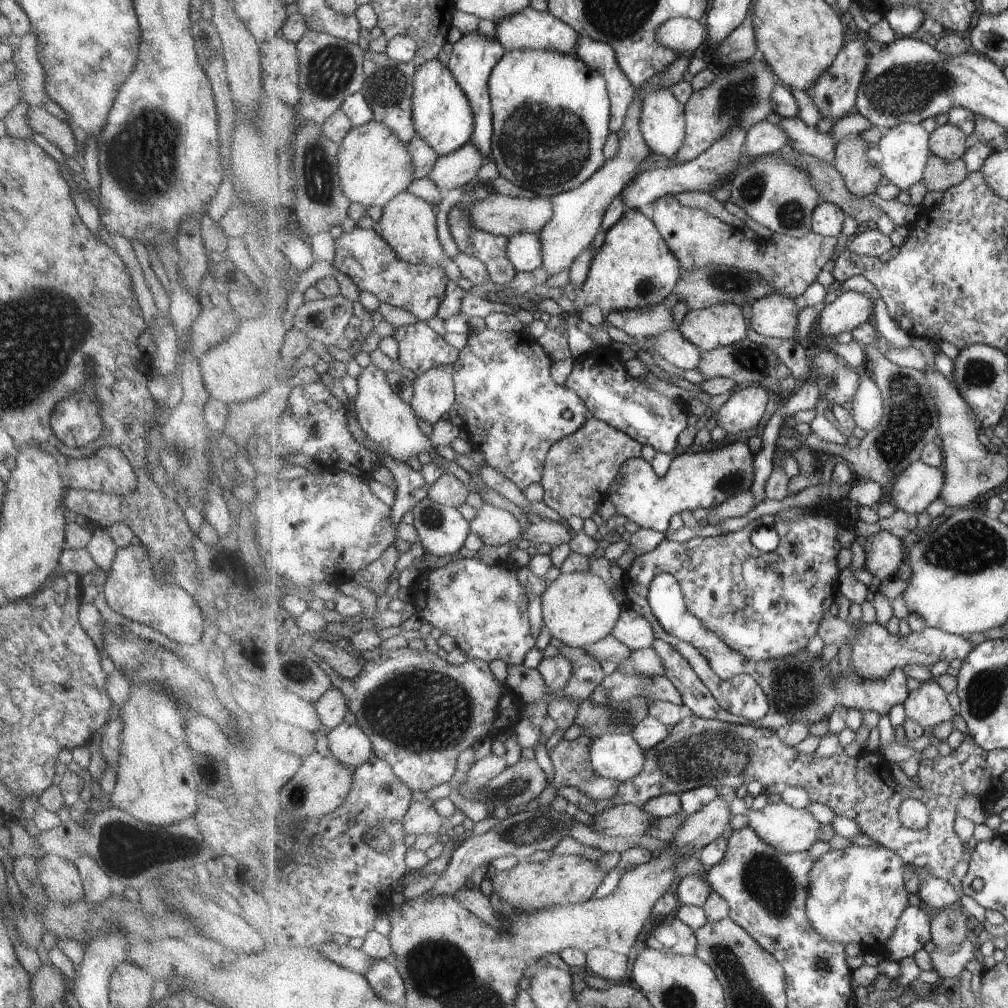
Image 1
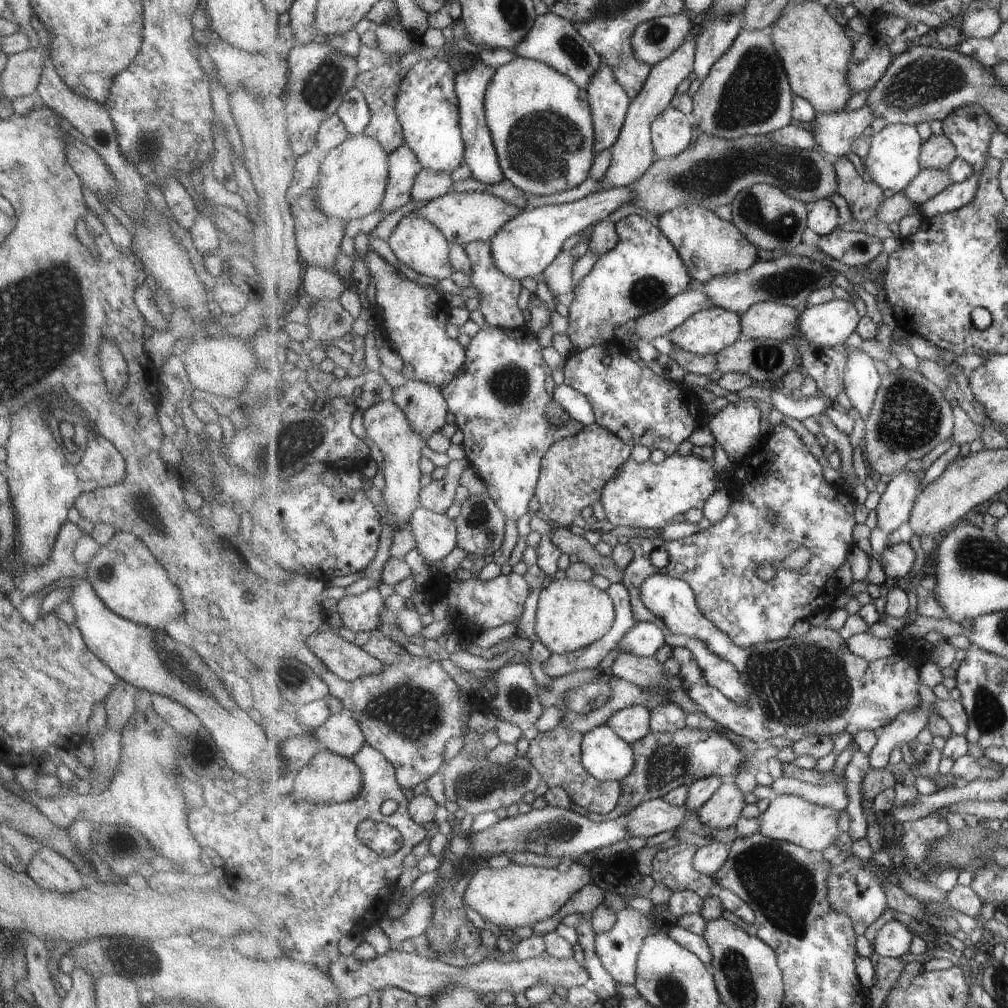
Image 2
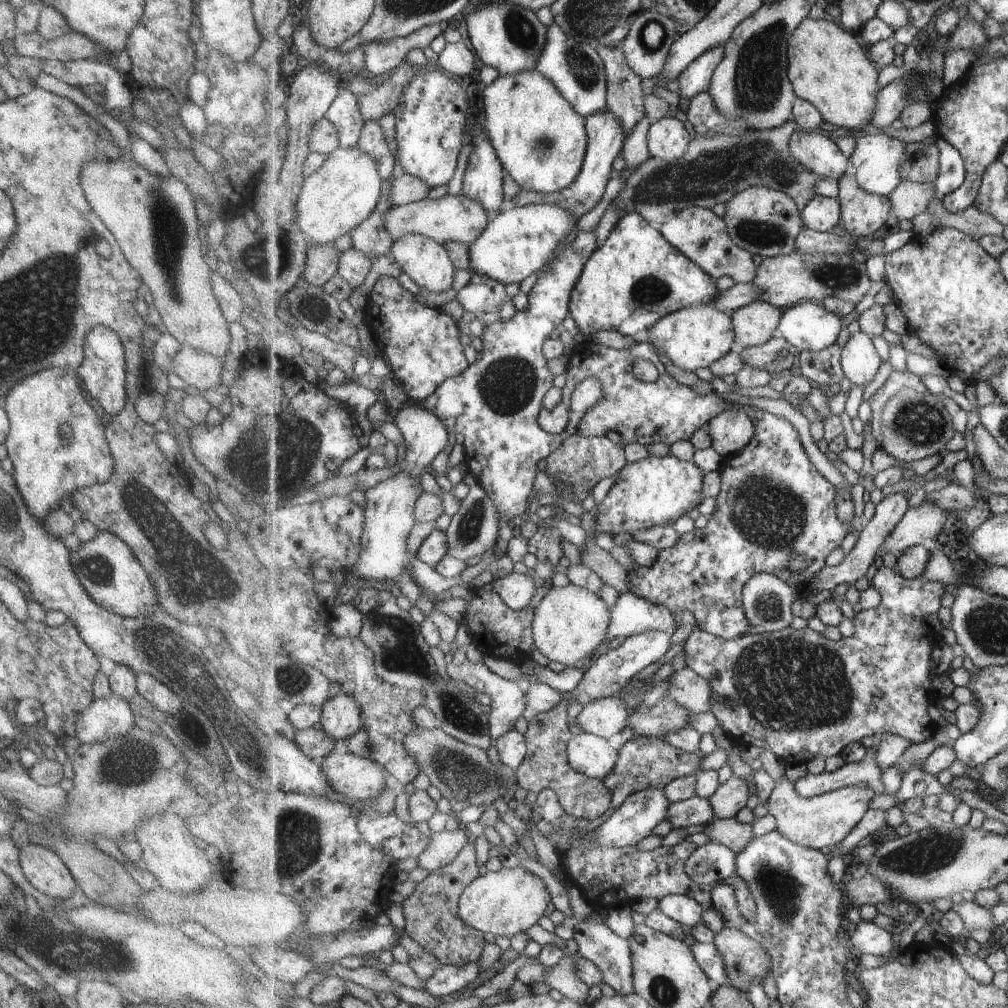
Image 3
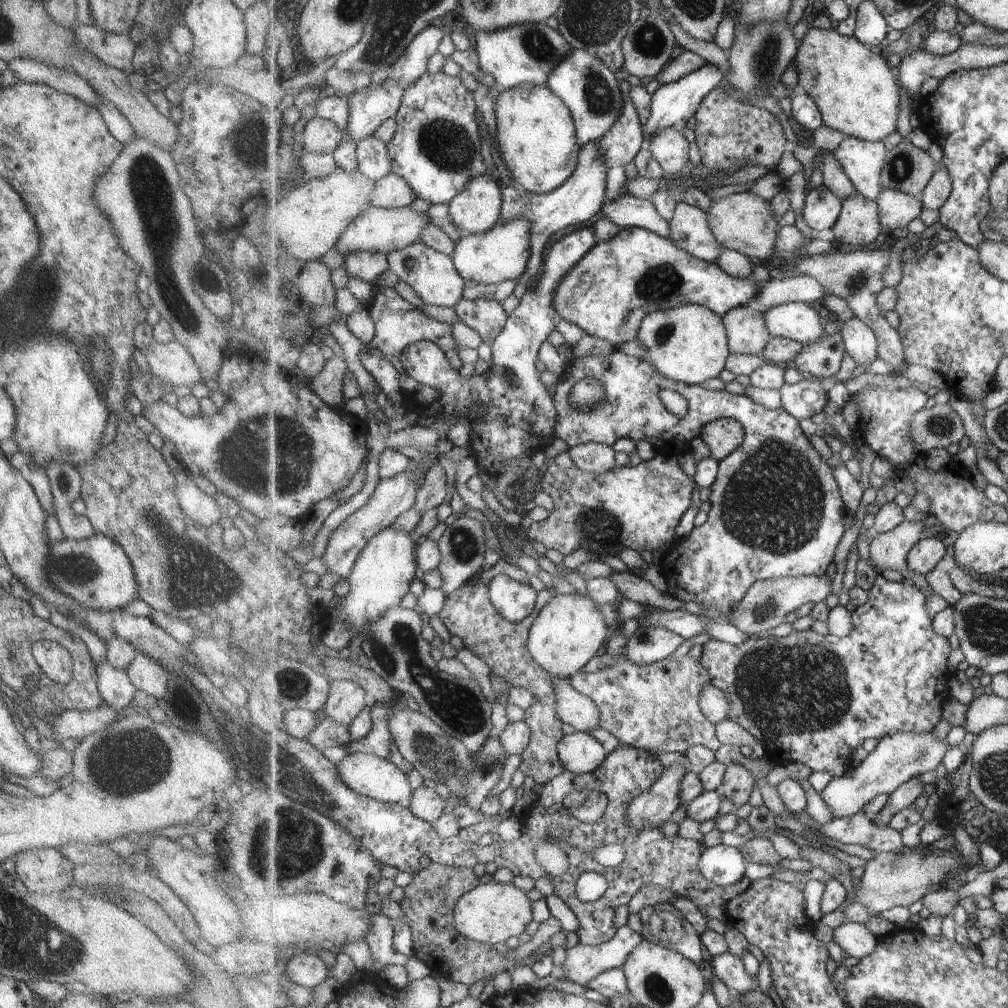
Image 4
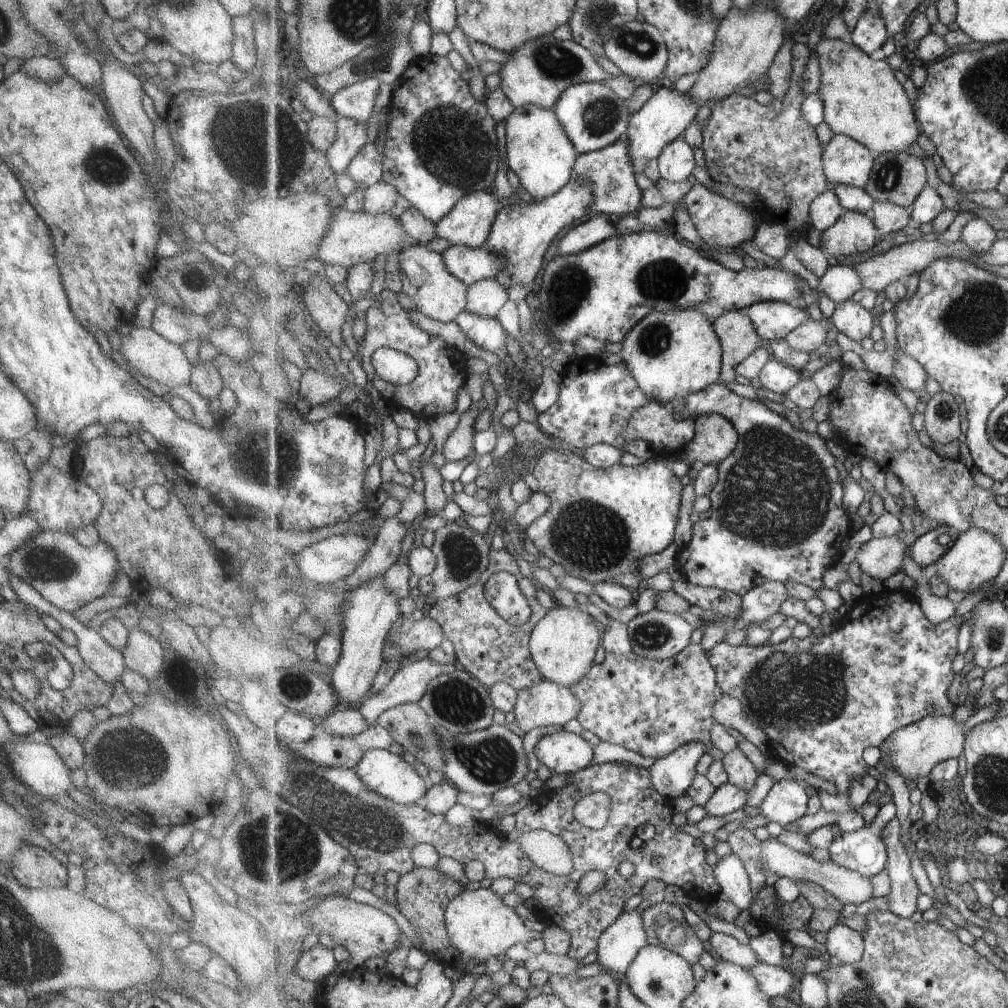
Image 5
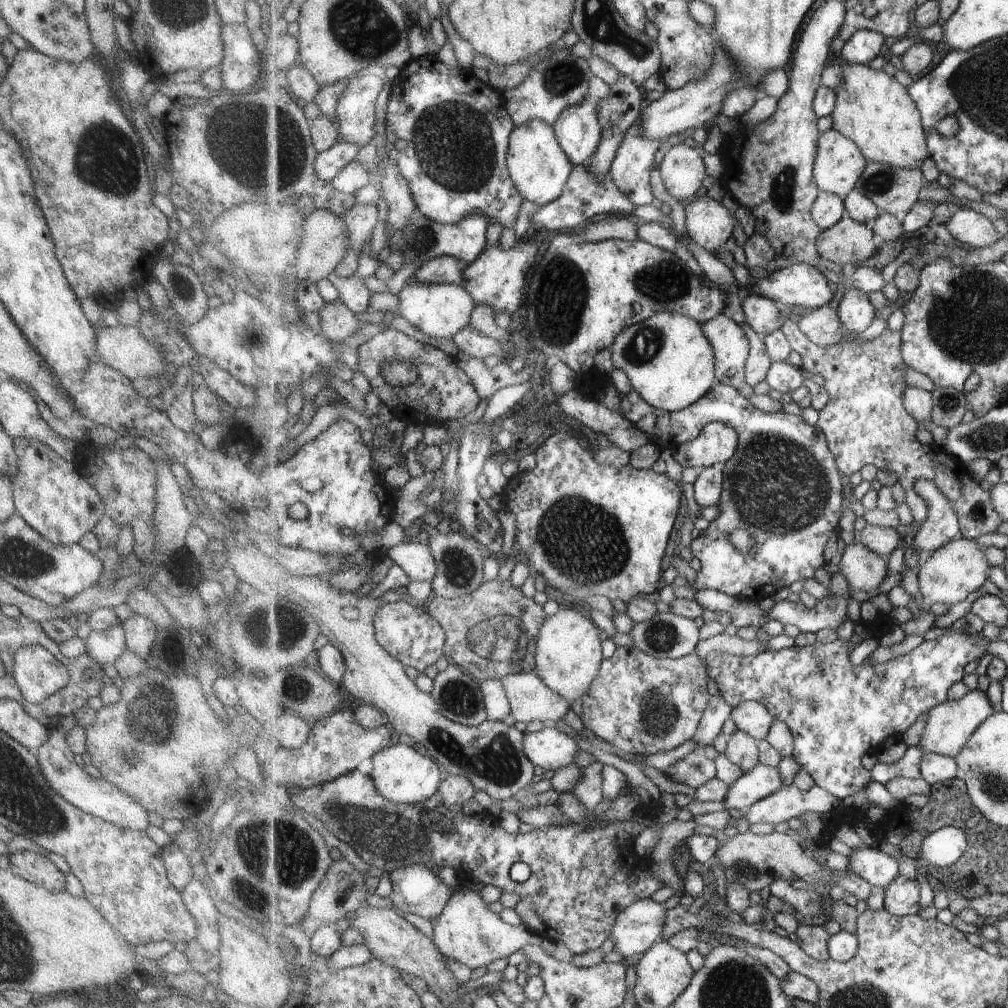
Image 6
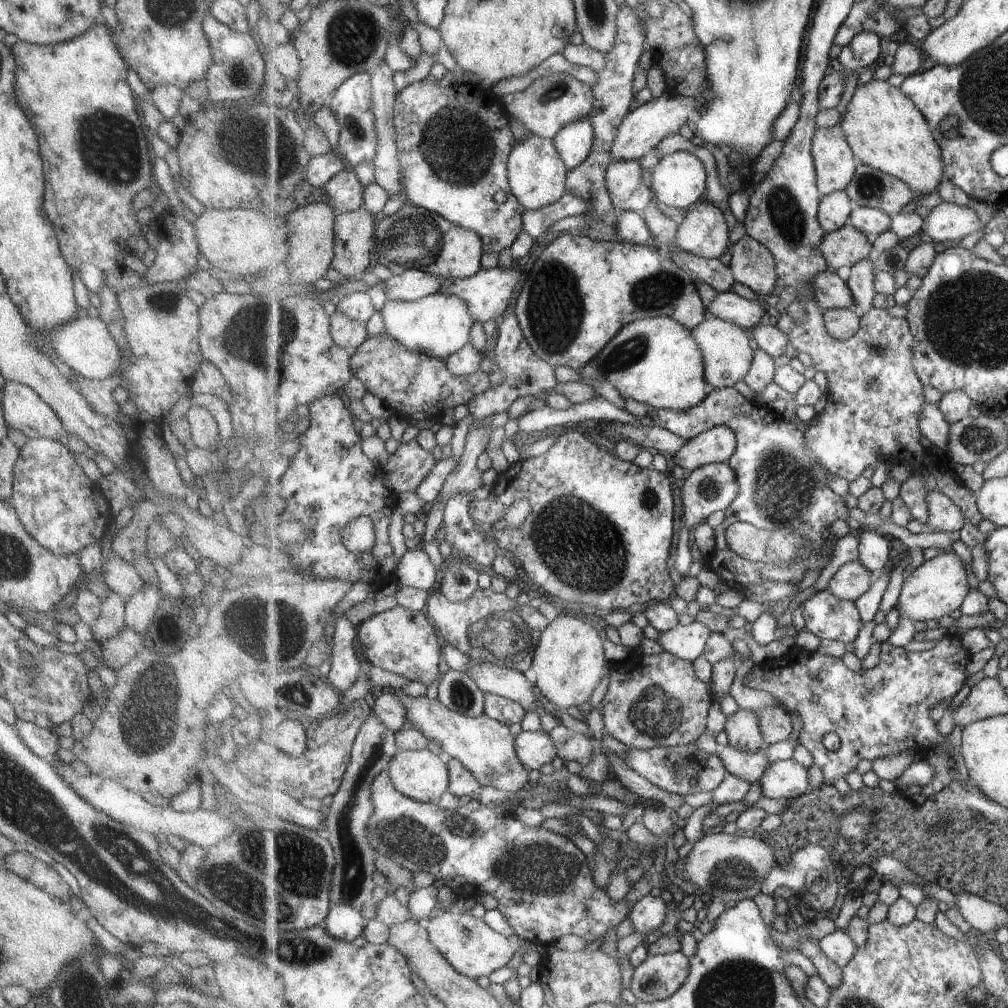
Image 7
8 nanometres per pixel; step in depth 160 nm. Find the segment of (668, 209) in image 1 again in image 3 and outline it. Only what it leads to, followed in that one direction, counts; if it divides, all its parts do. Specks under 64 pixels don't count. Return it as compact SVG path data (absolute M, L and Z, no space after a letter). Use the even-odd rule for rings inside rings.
M689 207L675 213L667 222L659 226L661 234L675 247L680 249L689 260L698 264L716 281L721 277L733 277L738 283L751 283L757 276L758 266L753 262L753 256L741 248L731 238L727 221L717 216L713 210L705 207Z

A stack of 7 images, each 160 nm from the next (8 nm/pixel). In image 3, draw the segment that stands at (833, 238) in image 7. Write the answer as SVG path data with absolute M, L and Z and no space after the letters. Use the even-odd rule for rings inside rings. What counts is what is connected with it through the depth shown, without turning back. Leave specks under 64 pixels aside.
M845 175L838 182L842 222L851 238L877 232L889 216L892 206L888 196L867 192L855 175Z

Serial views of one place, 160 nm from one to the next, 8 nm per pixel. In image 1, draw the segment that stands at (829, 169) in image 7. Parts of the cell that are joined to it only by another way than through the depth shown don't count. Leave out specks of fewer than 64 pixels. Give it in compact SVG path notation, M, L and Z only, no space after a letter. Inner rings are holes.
M903 123L896 128L891 127L887 136L883 134L883 140L878 142L878 148L881 148L881 152L885 154L885 160L883 160L884 174L893 184L897 184L901 191L908 191L913 184L924 180L928 160L933 153L930 138L931 135L923 128L923 124Z

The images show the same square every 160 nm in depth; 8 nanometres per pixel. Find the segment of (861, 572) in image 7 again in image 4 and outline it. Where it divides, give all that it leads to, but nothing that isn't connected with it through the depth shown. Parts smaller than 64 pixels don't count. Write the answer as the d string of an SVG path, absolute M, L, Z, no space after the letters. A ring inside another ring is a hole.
M904 520L893 530L874 534L869 550L871 560L880 570L897 570L903 577L911 579L928 597L933 590L927 582L926 575L911 571L906 561L915 544L923 540L923 534L925 522Z

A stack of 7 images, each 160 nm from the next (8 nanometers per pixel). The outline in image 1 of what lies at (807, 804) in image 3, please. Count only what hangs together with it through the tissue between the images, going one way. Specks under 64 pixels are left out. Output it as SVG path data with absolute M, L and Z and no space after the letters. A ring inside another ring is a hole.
M787 803L768 804L765 808L748 814L749 825L755 832L772 847L792 855L799 851L807 851L819 840L820 824L813 814L805 809L796 809Z

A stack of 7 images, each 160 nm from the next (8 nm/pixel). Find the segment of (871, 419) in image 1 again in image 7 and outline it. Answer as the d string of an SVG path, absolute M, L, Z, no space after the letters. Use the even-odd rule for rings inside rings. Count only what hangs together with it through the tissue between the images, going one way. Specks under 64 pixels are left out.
M865 258L851 268L851 274L847 282L853 290L853 296L857 298L857 302L852 306L852 309L860 316L867 314L874 307L874 299L877 294L875 291L875 276L877 276L877 272L873 269L872 258Z

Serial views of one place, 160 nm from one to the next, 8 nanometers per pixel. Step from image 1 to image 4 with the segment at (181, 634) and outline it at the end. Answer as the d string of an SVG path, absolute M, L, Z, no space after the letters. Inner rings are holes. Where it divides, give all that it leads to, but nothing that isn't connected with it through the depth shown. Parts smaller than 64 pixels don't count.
M93 533L89 538L63 538L50 544L46 575L50 585L70 596L82 607L97 611L115 611L138 598L137 581L122 548L107 536Z

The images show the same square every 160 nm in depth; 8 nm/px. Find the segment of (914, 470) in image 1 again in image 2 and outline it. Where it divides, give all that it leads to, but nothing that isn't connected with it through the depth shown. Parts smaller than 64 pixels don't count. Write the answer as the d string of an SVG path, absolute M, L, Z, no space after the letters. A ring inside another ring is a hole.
M902 471L895 474L887 486L881 487L882 498L876 508L877 527L870 531L869 544L877 557L889 548L889 538L911 518L911 512L921 493L919 474Z

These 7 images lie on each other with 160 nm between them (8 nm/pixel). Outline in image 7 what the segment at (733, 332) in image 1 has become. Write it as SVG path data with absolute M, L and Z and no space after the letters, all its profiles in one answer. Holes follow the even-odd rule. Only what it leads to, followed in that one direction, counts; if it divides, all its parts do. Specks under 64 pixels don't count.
M671 316L640 319L625 326L596 359L585 364L578 372L581 372L583 382L591 388L594 388L591 382L595 383L605 377L623 399L632 399L657 410L689 411L702 404L713 389L705 380L705 360L693 336L693 329L687 328Z

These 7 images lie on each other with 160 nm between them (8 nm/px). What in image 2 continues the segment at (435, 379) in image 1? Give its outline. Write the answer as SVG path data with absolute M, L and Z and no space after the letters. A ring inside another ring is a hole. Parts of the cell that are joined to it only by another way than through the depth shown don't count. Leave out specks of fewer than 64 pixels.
M383 368L383 378L395 388L393 400L405 411L413 430L428 442L447 424L449 414L443 390L433 384L411 380L402 372Z

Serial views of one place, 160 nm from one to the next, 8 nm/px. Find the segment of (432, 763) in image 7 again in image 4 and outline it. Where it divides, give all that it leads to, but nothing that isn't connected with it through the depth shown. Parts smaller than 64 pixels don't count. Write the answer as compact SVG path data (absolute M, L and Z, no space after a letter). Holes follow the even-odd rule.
M349 753L337 765L343 782L361 796L385 803L397 803L403 798L411 798L413 788L409 784L407 773L393 761L369 753Z

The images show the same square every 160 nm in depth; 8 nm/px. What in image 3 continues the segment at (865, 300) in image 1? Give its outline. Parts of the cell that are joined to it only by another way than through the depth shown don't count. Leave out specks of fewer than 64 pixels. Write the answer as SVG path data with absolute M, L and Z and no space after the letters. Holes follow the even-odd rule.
M805 301L784 311L780 331L799 351L820 351L835 345L843 330L843 317L822 303Z

